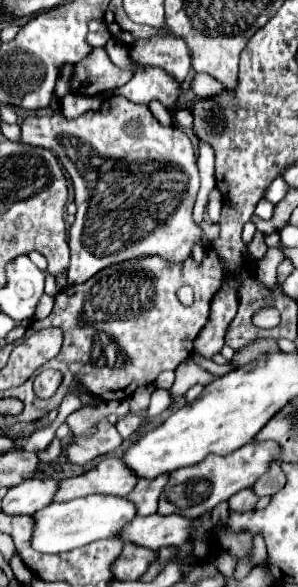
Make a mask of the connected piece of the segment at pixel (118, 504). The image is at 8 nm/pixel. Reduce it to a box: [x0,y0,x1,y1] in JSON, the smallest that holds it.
[32,495,136,553]

